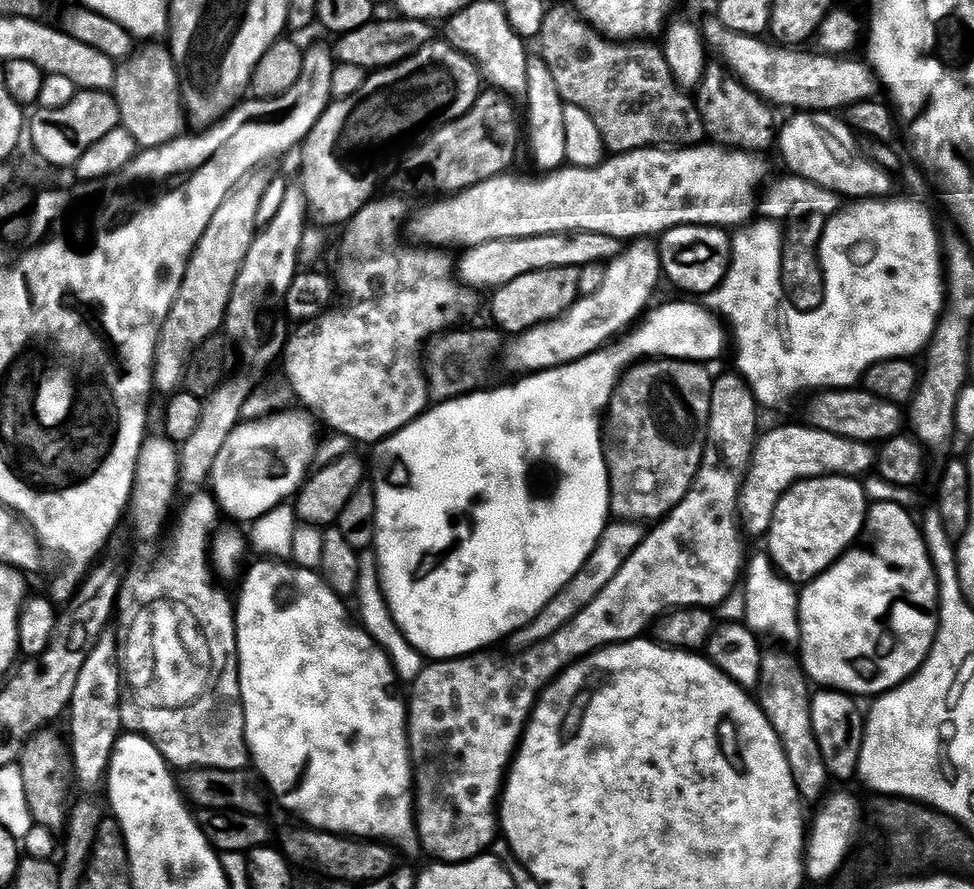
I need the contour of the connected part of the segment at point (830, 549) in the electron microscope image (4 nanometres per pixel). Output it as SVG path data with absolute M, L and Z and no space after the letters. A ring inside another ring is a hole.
M819 476L813 480L800 480L776 503L766 533L766 541L768 540L766 555L784 580L789 582L813 580L825 572L841 554L849 551L859 541L856 540L859 536L861 539L869 507L870 497L865 485L859 479L851 476Z

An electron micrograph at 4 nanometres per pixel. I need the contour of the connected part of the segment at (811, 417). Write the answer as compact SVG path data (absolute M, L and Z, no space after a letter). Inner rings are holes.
M820 390L812 398L813 400L805 406L802 417L807 427L826 430L830 434L838 434L848 440L865 442L885 442L901 435L902 408L899 404L879 400L877 396L863 390Z

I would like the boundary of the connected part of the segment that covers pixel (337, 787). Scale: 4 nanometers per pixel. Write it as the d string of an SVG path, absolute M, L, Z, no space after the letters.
M264 558L248 573L240 588L240 601L234 604L236 617L236 654L239 660L240 701L244 708L245 742L251 763L256 768L263 787L276 795L276 800L288 812L301 816L303 823L322 832L335 832L338 836L383 842L393 849L404 852L417 851L420 838L416 834L416 810L414 807L414 777L412 774L412 751L408 749L408 710L403 699L396 697L397 672L391 659L376 644L371 634L355 619L348 617L343 599L324 580L319 571L299 568L288 562Z

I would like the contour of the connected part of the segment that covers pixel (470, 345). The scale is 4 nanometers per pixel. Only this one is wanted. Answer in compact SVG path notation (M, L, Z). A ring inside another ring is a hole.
M495 327L472 328L469 332L461 330L449 330L443 334L437 334L426 345L426 375L428 378L428 395L433 401L443 402L454 400L457 396L466 396L469 392L481 391L480 379L496 364L496 359L501 359L502 349L506 340Z

